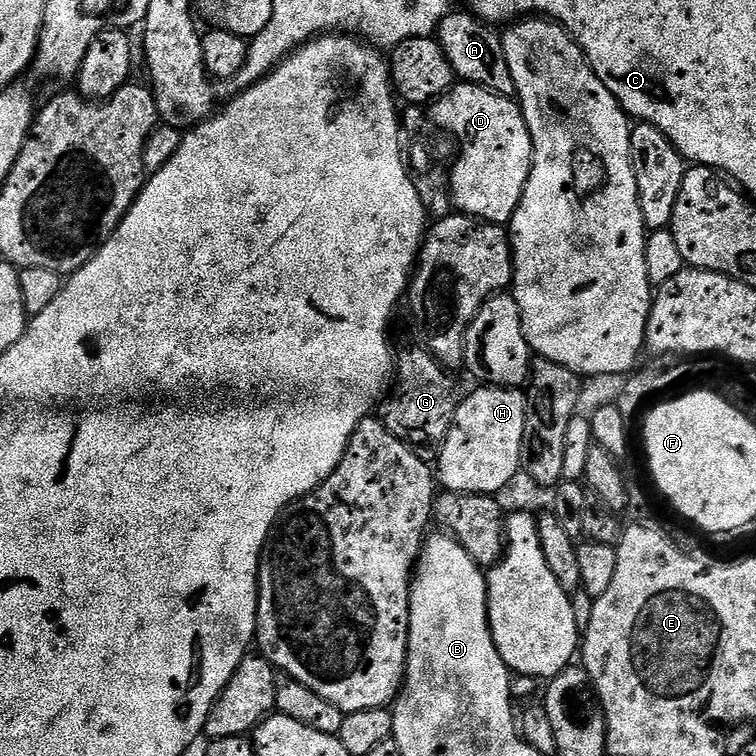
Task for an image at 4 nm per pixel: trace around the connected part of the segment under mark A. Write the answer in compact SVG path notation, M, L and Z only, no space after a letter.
M449 11L434 33L452 66L453 73L461 81L488 88L499 96L515 97L514 78L511 77L510 66L507 65L506 53L503 50L505 41L496 33L499 31L491 23L472 15L471 11L463 11Z

